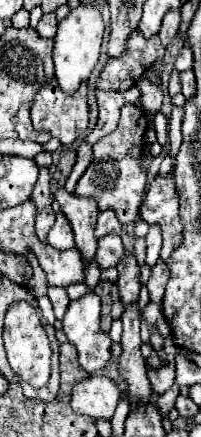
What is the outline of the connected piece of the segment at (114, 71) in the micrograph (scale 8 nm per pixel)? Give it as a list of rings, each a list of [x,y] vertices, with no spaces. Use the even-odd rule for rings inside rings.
[[[135,30],[129,40],[127,48],[119,58],[109,58],[105,68],[101,70],[95,86],[101,90],[129,90],[135,82],[151,68],[151,64],[163,58],[165,48],[161,46],[159,36],[145,38],[139,30]]]

